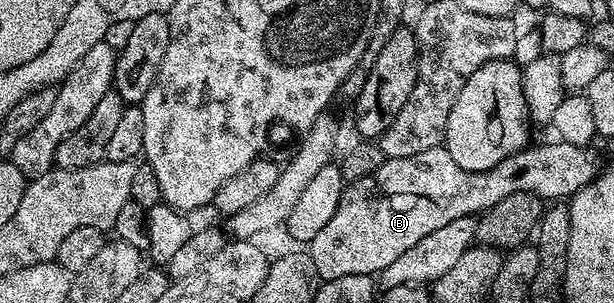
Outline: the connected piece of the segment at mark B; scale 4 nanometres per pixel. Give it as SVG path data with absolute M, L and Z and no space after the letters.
M556 143L526 146L514 156L508 156L503 162L482 172L463 170L463 166L457 165L455 158L451 158L451 154L443 146L423 150L423 154L411 154L407 158L386 158L383 166L375 170L375 174L367 174L367 178L346 183L345 193L339 198L339 206L335 206L331 222L327 222L327 226L323 226L323 230L319 230L319 234L315 234L313 241L307 245L318 277L326 281L347 274L380 274L387 266L391 266L391 262L395 262L395 258L399 258L399 254L411 250L415 242L427 238L427 234L447 226L447 222L455 222L455 218L476 217L495 206L495 202L503 202L507 194L530 192L545 202L561 202L571 198L597 176L597 156L589 152L593 150L579 144Z

